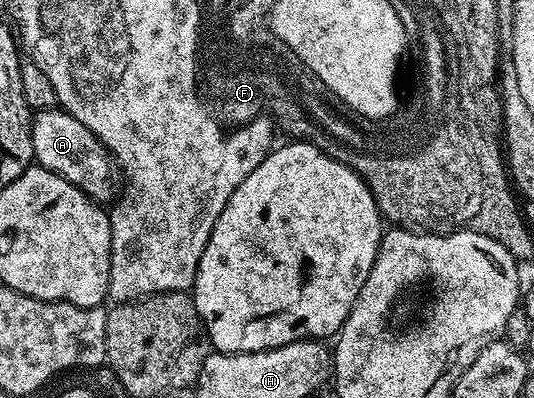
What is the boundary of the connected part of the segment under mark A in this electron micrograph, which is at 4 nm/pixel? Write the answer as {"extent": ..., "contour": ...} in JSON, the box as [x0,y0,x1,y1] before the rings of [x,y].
{"extent":[31,107,116,203],"contour":[[[56,107],[38,110],[31,118],[31,138],[33,158],[38,165],[61,175],[93,201],[107,203],[116,196],[115,181],[111,178],[111,169],[113,173],[111,154],[95,138],[93,131],[89,131],[89,127],[73,119],[73,115],[69,115],[66,109]]]}

